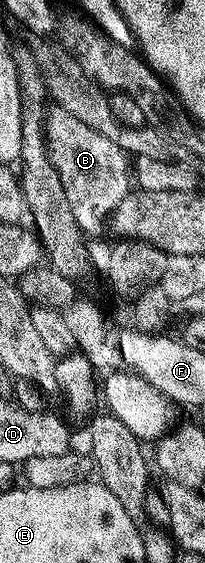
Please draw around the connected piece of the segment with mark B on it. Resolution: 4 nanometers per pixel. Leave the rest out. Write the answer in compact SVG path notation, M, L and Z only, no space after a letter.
M59 108L47 111L44 136L49 158L61 177L62 188L65 189L67 200L70 200L71 211L80 229L88 236L98 233L103 226L105 229L106 221L130 193L129 155L102 136L101 132L87 127L70 112Z

